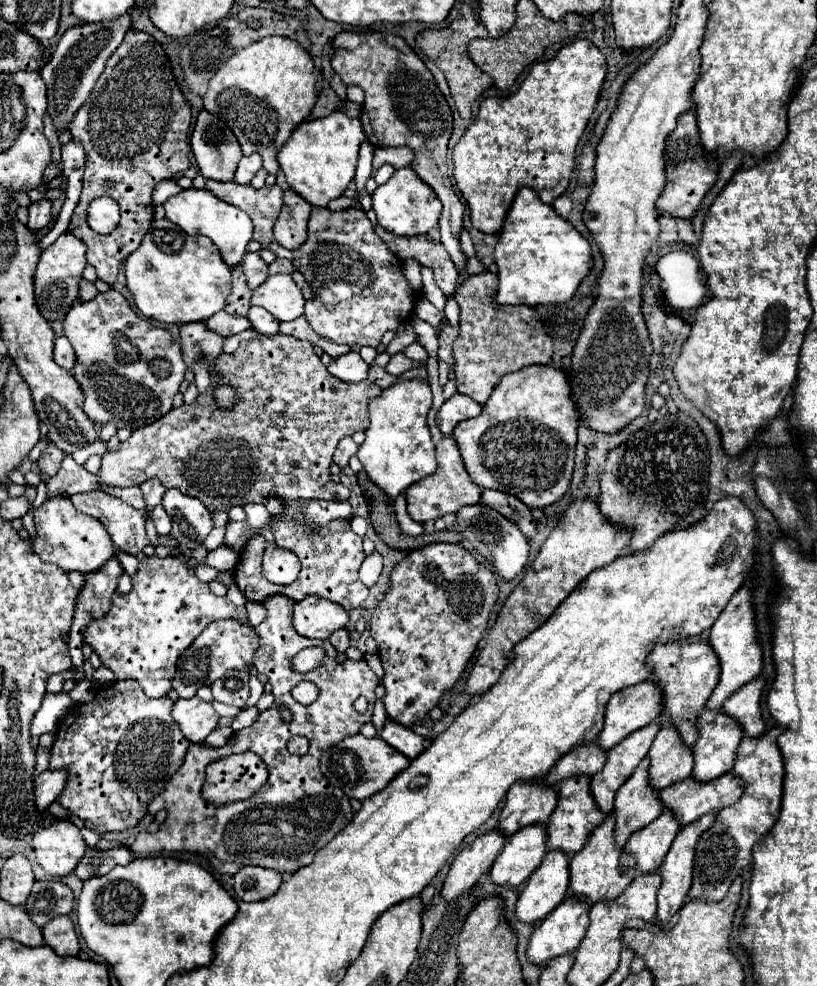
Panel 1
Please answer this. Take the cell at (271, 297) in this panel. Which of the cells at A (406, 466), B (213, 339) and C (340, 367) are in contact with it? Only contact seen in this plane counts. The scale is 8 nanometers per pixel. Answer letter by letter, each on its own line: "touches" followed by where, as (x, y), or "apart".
A: apart
B: apart
C: apart

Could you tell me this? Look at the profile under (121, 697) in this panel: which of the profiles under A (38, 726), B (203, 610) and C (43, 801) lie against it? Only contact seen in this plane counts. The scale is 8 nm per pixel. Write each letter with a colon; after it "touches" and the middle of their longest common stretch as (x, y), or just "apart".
A: touches (64, 715)
B: touches (142, 689)
C: touches (66, 778)

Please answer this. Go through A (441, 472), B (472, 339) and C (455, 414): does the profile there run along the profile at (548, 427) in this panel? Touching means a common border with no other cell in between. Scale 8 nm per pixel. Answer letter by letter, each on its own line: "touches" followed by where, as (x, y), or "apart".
A: touches (463, 462)
B: touches (513, 372)
C: touches (467, 419)

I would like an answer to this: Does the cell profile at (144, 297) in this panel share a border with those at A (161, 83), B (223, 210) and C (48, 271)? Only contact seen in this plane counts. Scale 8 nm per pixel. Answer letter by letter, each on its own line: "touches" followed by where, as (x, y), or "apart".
A: touches (141, 241)
B: touches (201, 235)
C: apart

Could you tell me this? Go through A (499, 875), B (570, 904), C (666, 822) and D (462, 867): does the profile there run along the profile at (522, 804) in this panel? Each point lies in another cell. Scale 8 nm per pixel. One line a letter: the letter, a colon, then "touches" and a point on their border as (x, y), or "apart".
A: touches (526, 826)
B: apart
C: apart
D: touches (500, 832)

